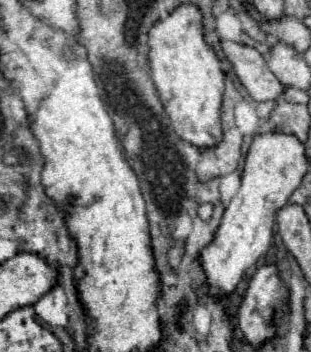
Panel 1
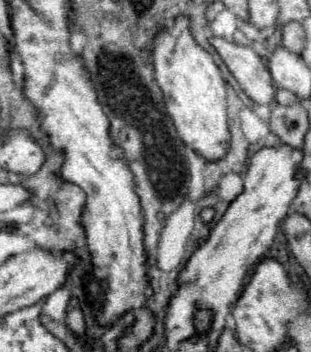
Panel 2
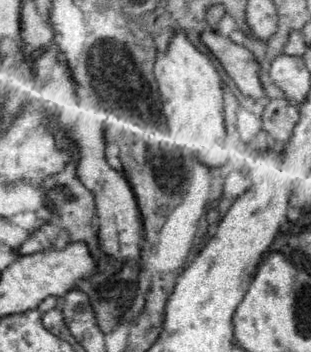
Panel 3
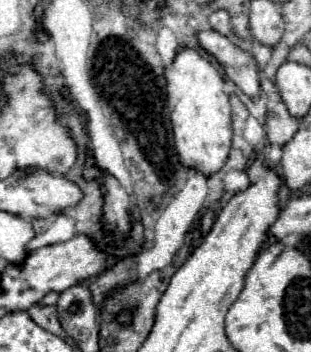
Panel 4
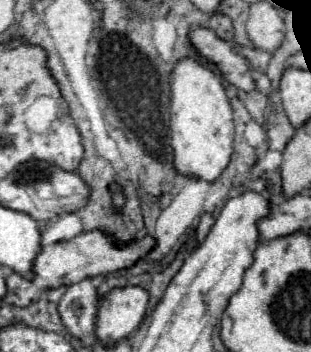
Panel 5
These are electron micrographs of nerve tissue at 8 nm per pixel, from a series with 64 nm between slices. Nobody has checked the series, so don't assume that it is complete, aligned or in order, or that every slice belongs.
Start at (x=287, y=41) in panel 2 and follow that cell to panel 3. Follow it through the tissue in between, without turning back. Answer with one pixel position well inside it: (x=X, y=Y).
(x=297, y=46)

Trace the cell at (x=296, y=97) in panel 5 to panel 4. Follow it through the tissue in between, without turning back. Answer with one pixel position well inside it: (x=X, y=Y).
(x=299, y=86)

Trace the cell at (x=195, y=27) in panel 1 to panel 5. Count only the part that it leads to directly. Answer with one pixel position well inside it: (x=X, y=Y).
(x=201, y=112)

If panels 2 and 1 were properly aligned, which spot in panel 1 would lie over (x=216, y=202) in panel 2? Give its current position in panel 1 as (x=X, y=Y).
(x=215, y=200)

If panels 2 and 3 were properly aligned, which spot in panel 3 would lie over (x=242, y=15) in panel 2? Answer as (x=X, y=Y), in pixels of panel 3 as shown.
(x=242, y=14)

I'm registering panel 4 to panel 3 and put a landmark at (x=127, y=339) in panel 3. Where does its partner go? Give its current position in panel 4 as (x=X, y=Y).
(x=123, y=337)

